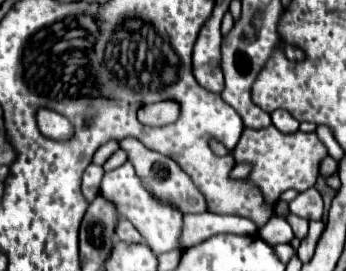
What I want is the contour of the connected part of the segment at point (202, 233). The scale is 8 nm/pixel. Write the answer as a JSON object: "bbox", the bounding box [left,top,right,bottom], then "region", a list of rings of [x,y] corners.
{"bbox":[182,210,256,246],"region":[[[206,210],[200,214],[186,214],[184,216],[182,246],[196,246],[214,234],[246,234],[246,236],[252,236],[254,232],[256,232],[256,224],[244,216],[214,214],[214,212]]]}

